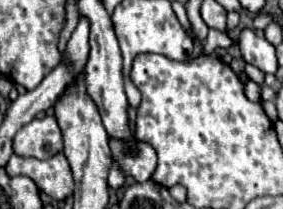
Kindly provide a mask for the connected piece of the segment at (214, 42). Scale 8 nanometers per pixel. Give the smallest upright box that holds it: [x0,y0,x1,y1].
[203,28,233,54]

